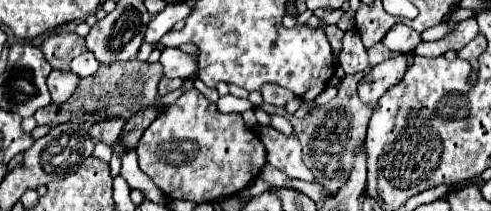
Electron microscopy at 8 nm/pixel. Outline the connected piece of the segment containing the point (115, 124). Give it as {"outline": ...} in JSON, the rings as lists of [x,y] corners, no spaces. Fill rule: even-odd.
{"outline":[[[100,121],[100,123],[96,123],[96,125],[90,127],[88,135],[92,137],[94,143],[102,141],[106,145],[114,145],[116,139],[118,139],[118,133],[122,131],[124,123],[126,121]]]}

